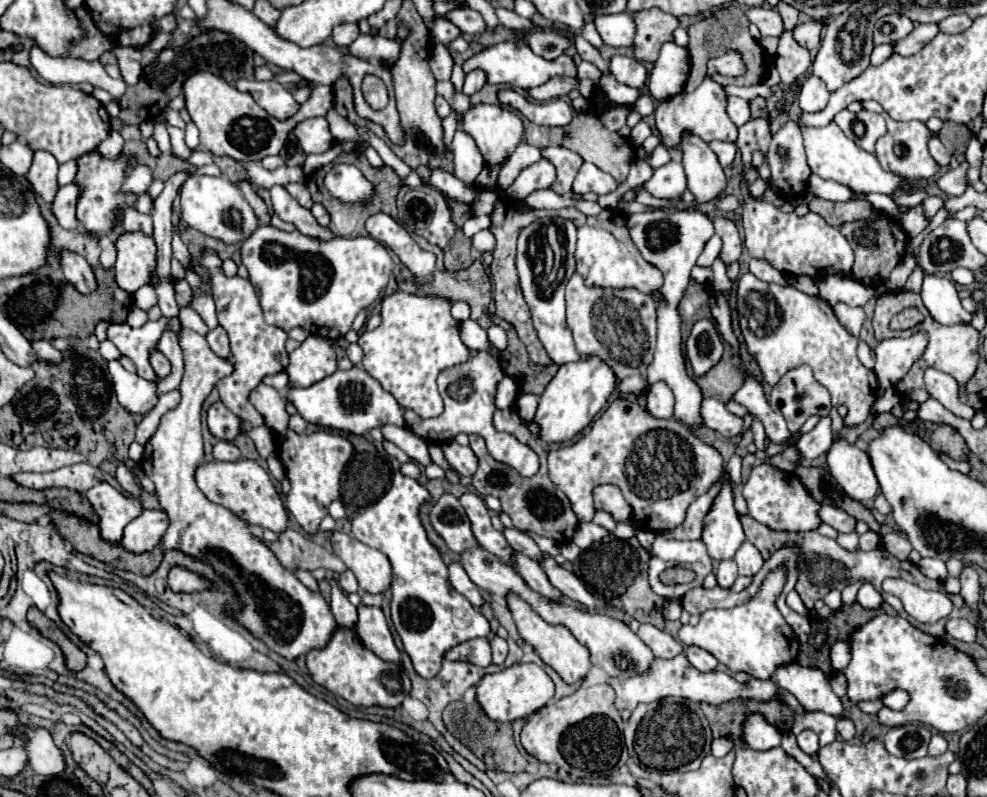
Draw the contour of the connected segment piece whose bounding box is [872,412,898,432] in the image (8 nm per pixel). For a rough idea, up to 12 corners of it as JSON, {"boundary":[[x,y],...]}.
{"boundary":[[878,414],[874,418],[876,430],[882,432],[888,426],[896,426],[898,420],[888,414]]}

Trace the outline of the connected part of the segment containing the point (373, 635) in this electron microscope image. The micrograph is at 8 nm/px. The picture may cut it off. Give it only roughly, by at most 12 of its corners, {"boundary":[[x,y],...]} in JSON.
{"boundary":[[357,608],[356,635],[376,656],[400,662],[381,608]]}

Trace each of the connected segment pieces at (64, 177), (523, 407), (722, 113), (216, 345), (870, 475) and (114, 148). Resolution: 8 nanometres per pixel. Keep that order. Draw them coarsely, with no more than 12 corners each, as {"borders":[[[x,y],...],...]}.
{"borders":[[[76,160],[60,164],[58,184],[70,184],[76,172]],[[520,394],[516,408],[524,422],[532,422],[538,396]],[[710,76],[656,110],[662,144],[678,146],[682,132],[706,142],[730,140],[724,86]],[[222,326],[208,332],[206,340],[220,358],[230,358],[230,342]],[[842,436],[826,452],[830,474],[862,502],[880,484],[866,450]],[[120,132],[110,136],[96,148],[102,156],[118,156],[124,148]]]}

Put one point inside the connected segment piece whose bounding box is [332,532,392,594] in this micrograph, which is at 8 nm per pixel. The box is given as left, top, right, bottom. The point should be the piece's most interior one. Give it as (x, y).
(374, 572)

